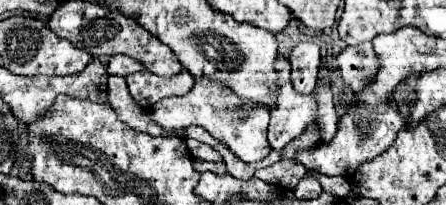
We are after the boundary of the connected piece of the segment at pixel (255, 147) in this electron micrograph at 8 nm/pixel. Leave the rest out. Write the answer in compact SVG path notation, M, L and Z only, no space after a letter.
M197 78L195 86L191 88L189 94L185 96L175 96L175 98L165 98L163 102L157 102L151 108L151 118L155 124L159 124L163 130L169 132L179 132L189 126L201 126L205 128L213 138L223 142L237 158L243 162L257 162L265 158L271 152L269 140L267 140L267 126L269 126L269 110L261 106L253 106L253 118L239 120L227 106L241 106L243 102L231 94L221 82L209 80L209 78Z

